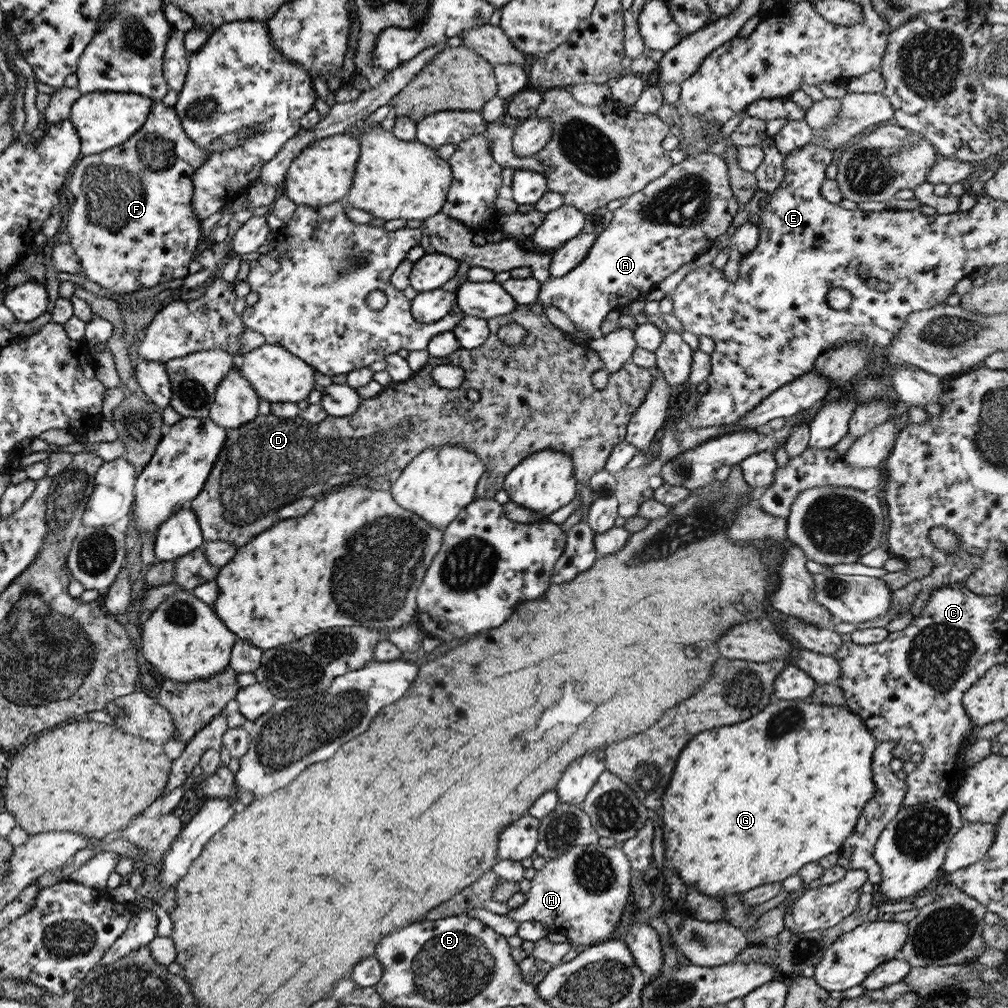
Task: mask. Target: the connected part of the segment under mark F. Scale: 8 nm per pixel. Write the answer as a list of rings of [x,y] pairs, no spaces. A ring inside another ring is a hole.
[[[153,99],[150,112],[147,114],[146,120],[142,123],[142,128],[136,131],[134,136],[130,136],[124,144],[104,150],[99,154],[92,154],[84,156],[78,166],[74,166],[74,171],[69,175],[66,182],[65,189],[74,196],[74,205],[70,208],[70,214],[65,217],[63,229],[69,234],[70,245],[74,247],[76,256],[80,260],[80,268],[82,268],[82,275],[86,276],[88,280],[100,284],[104,288],[108,288],[113,292],[135,292],[142,288],[152,288],[160,283],[170,282],[175,279],[185,279],[189,275],[189,265],[195,257],[199,255],[204,247],[204,238],[201,236],[201,222],[197,216],[194,215],[192,209],[192,198],[194,198],[194,172],[204,166],[210,158],[211,149],[198,149],[184,129],[180,118],[176,114],[173,107],[164,104],[161,99]]]

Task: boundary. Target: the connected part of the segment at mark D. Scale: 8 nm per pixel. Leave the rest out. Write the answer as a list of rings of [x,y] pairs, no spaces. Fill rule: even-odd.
[[[540,303],[517,304],[510,314],[495,316],[487,319],[488,331],[490,334],[488,338],[476,348],[468,350],[460,347],[452,354],[445,357],[430,357],[428,362],[420,368],[420,370],[413,371],[412,376],[404,382],[391,382],[385,386],[375,397],[369,399],[361,399],[358,410],[351,416],[334,417],[327,415],[322,422],[311,423],[300,416],[294,418],[284,418],[274,416],[270,413],[268,416],[256,416],[250,422],[242,426],[230,429],[227,431],[226,440],[223,442],[223,449],[217,456],[216,462],[206,479],[205,485],[198,493],[196,498],[193,498],[187,507],[194,511],[197,516],[198,524],[200,525],[204,541],[230,541],[238,548],[249,543],[254,537],[257,537],[262,531],[268,530],[278,520],[277,512],[284,508],[287,504],[300,500],[304,497],[314,497],[318,494],[327,494],[328,490],[332,490],[334,486],[342,482],[361,483],[365,478],[372,479],[375,476],[389,475],[393,470],[403,470],[408,466],[408,463],[423,450],[436,446],[452,446],[457,444],[466,450],[471,450],[476,456],[485,464],[482,476],[479,478],[479,483],[476,487],[475,499],[478,498],[494,498],[494,494],[503,488],[503,482],[506,475],[519,463],[524,460],[524,457],[529,457],[539,450],[552,449],[566,453],[573,462],[574,476],[578,484],[587,484],[591,476],[598,474],[604,469],[607,458],[609,457],[611,448],[623,441],[626,436],[627,424],[633,418],[636,409],[643,403],[646,391],[651,387],[654,380],[654,371],[649,368],[644,368],[632,362],[624,363],[620,370],[609,373],[608,383],[606,387],[599,391],[592,385],[590,376],[597,370],[605,368],[603,360],[598,356],[598,353],[588,345],[578,344],[572,342],[562,329],[556,327],[546,316],[546,311]],[[516,323],[526,330],[526,336],[514,346],[509,346],[501,340],[498,340],[497,330],[505,324]],[[442,364],[451,364],[452,366],[461,366],[465,370],[464,380],[458,388],[442,388],[433,381],[432,371],[437,366]],[[468,390],[478,390],[480,398],[476,402],[468,399]]]

